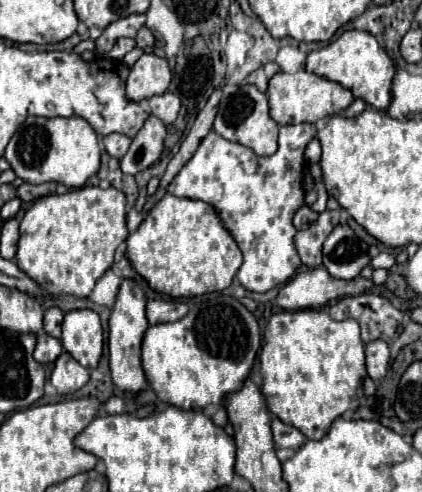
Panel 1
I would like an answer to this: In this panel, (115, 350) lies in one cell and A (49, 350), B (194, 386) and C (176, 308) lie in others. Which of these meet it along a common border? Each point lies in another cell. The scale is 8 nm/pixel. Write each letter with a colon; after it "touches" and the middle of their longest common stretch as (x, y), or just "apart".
A: apart
B: touches (141, 359)
C: touches (146, 314)

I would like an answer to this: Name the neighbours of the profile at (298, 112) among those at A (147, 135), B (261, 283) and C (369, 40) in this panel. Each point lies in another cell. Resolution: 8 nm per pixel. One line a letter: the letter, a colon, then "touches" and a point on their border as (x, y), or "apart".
A: apart
B: touches (299, 123)
C: touches (331, 81)

